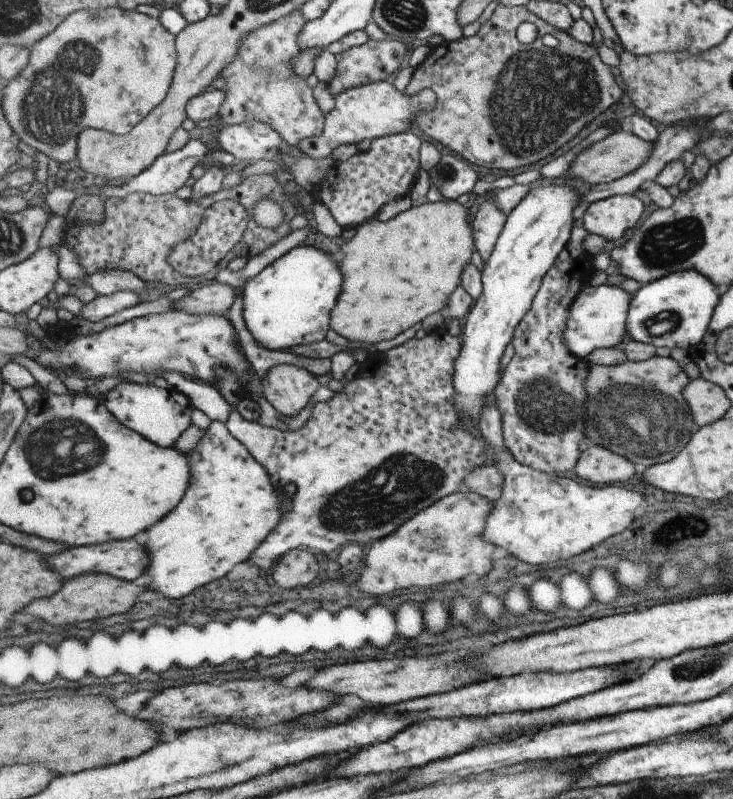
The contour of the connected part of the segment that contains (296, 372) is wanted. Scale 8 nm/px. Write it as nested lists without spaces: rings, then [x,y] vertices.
[[[277,365],[267,372],[266,380],[263,384],[259,384],[258,389],[264,394],[268,402],[280,414],[285,416],[297,416],[315,396],[315,392],[319,390],[319,380],[317,375],[313,375],[309,370],[296,365]]]

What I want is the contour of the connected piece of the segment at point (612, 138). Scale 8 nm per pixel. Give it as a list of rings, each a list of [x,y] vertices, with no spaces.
[[[627,127],[617,129],[603,140],[585,148],[573,160],[568,170],[573,172],[582,181],[594,185],[610,183],[615,179],[620,179],[622,176],[633,172],[638,166],[641,166],[647,160],[647,157],[650,156],[650,152],[654,148],[655,143],[656,140],[652,143],[635,136]]]

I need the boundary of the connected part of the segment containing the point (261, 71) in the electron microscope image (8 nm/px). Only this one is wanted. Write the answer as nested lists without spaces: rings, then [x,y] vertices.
[[[299,10],[250,33],[238,57],[222,73],[226,80],[223,89],[227,93],[219,114],[223,124],[261,121],[275,127],[289,145],[295,146],[324,133],[326,116],[315,100],[314,89],[309,88],[305,79],[294,71],[294,62],[302,53],[298,36],[307,23]]]

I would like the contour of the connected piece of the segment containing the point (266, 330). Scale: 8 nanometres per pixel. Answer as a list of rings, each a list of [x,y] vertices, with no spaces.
[[[299,244],[246,282],[241,294],[243,319],[255,341],[269,350],[279,351],[279,348],[325,340],[331,328],[331,312],[337,306],[337,300],[345,282],[345,276],[333,256],[337,254],[324,252],[315,246]]]

